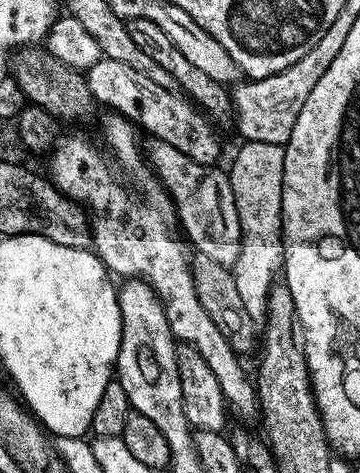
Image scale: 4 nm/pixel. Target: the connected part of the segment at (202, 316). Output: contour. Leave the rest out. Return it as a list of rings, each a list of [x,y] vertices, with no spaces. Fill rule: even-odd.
[[[119,114],[104,115],[108,116],[100,120],[100,136],[91,136],[88,132],[68,132],[65,136],[64,133],[57,135],[56,143],[52,145],[50,155],[47,157],[49,160],[46,175],[63,196],[68,197],[72,203],[80,205],[90,217],[91,247],[109,273],[116,278],[119,276],[135,278],[147,283],[160,300],[175,339],[189,344],[191,348],[198,350],[198,354],[202,354],[202,358],[206,358],[206,366],[210,366],[210,370],[214,370],[214,378],[218,378],[218,386],[224,395],[227,411],[231,415],[233,412],[236,416],[255,417],[258,412],[256,385],[250,379],[249,373],[248,376],[244,373],[244,368],[240,365],[241,357],[230,346],[230,342],[226,342],[226,338],[218,334],[218,326],[210,322],[210,314],[202,310],[202,302],[198,302],[198,294],[194,294],[190,256],[189,253],[184,253],[185,245],[178,235],[178,217],[176,208],[172,205],[172,198],[165,191],[163,184],[156,179],[155,175],[150,174],[146,167],[142,144],[136,141],[137,129],[133,121]],[[128,183],[137,184],[140,192],[131,192]]]

